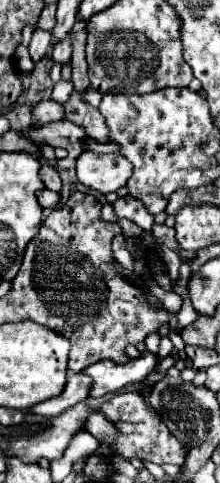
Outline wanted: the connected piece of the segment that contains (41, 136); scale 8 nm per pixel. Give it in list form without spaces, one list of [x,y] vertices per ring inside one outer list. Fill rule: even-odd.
[[[58,120],[58,122],[50,122],[38,130],[26,130],[22,132],[24,136],[28,136],[34,144],[50,144],[54,148],[66,148],[69,154],[63,160],[57,161],[58,172],[69,169],[74,166],[76,159],[84,152],[84,138],[86,138],[86,130],[82,130],[82,126],[76,126],[74,122],[68,120]]]

